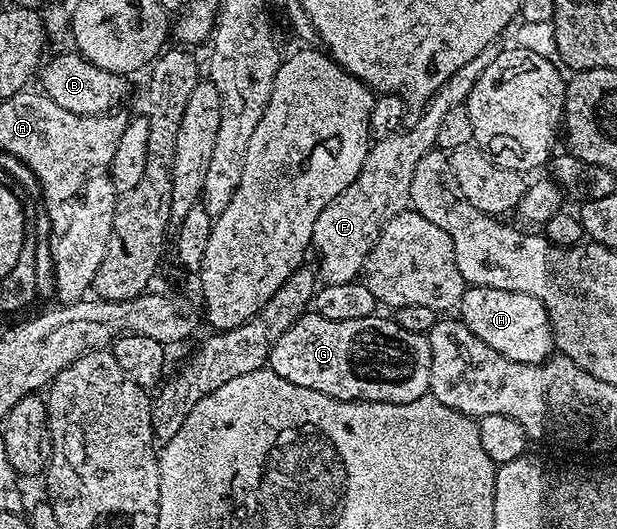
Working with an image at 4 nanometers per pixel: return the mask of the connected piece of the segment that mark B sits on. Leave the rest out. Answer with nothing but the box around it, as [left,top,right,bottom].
[40,49,129,115]

